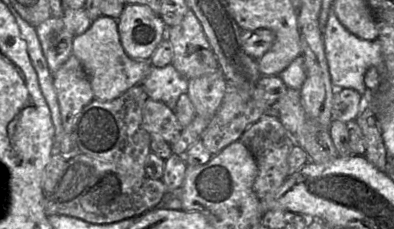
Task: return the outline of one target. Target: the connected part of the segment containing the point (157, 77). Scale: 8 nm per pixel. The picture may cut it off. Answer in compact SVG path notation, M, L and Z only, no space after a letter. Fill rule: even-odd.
M172 64L162 68L151 66L148 75L140 84L149 98L165 103L173 111L180 95L188 92L188 79Z

